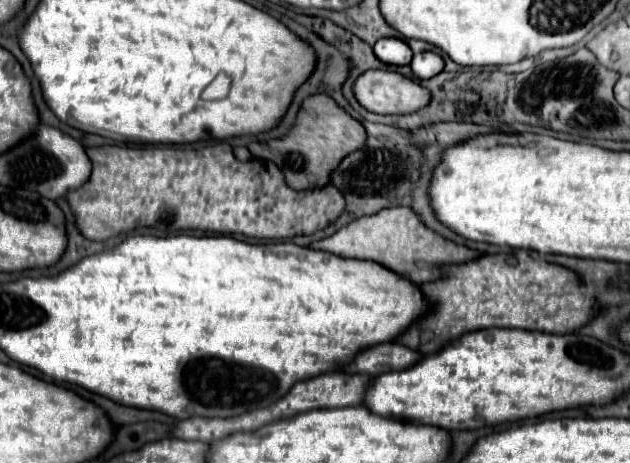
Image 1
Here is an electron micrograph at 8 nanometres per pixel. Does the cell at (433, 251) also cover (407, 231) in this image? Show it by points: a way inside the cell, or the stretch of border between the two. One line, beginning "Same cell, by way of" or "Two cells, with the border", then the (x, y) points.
Same cell, by way of (415, 245)

